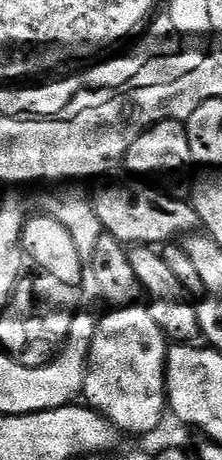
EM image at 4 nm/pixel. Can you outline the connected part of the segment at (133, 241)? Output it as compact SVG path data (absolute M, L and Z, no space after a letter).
M130 181L134 182L93 183L94 194L90 198L90 206L96 212L96 220L100 220L105 233L116 236L125 246L160 246L173 243L199 229L198 214L189 201L181 202L170 195L173 193L163 192L145 181Z

